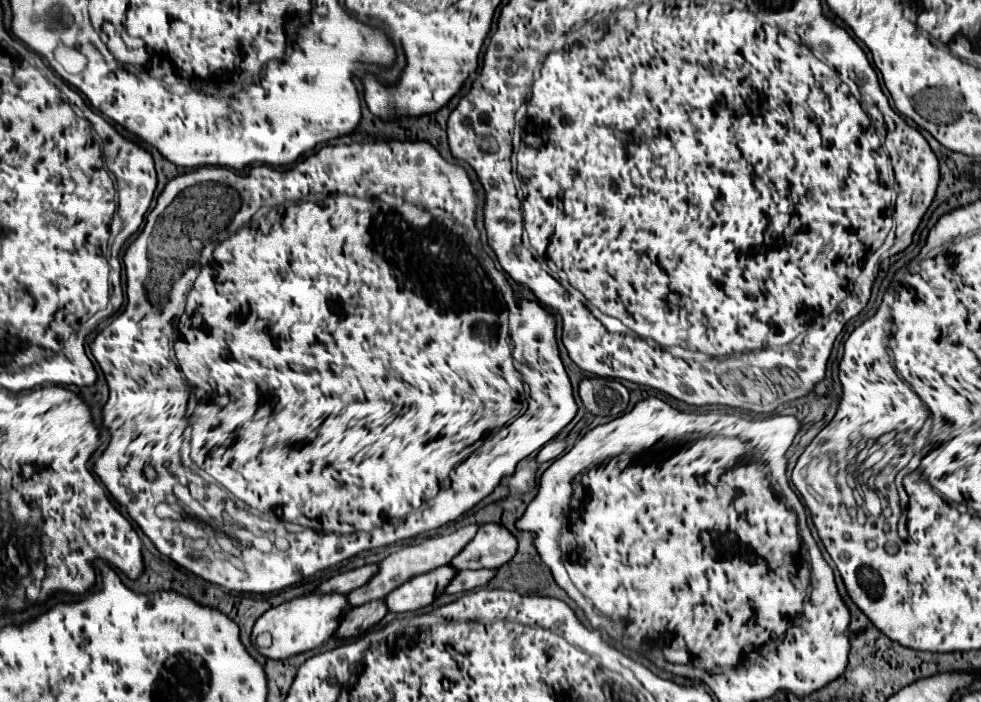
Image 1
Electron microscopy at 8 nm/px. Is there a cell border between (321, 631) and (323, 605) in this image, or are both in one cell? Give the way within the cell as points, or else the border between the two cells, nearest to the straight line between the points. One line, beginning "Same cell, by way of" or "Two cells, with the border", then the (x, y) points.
Same cell, by way of (323, 618)

